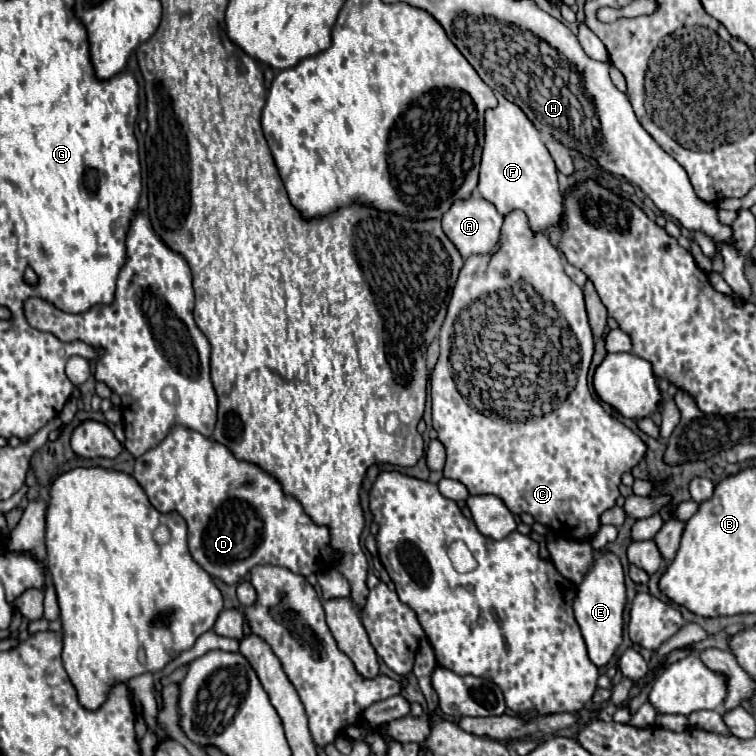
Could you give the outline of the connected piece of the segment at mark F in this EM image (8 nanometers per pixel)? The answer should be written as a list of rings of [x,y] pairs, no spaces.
[[[495,92],[495,96],[497,106],[487,108],[485,112],[485,144],[477,192],[485,200],[491,200],[503,216],[511,210],[523,210],[529,218],[531,230],[543,232],[547,226],[557,224],[563,212],[563,196],[557,182],[555,162],[541,140],[539,130],[525,112],[503,94]]]

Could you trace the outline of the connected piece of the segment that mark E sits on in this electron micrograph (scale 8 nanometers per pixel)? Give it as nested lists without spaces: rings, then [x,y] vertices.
[[[593,550],[593,566],[585,574],[583,582],[577,586],[577,594],[573,600],[575,620],[581,628],[581,634],[587,644],[589,658],[595,666],[603,668],[613,658],[617,646],[621,644],[621,632],[623,632],[623,610],[625,610],[625,584],[623,584],[623,568],[619,562],[619,556],[613,552],[599,552]]]

